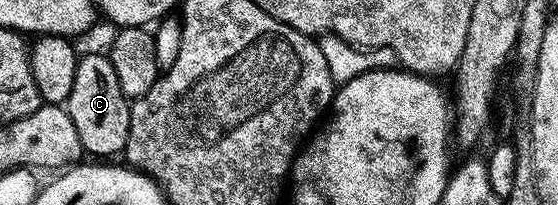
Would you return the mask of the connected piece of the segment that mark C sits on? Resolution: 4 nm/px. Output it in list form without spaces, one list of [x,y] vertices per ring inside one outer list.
[[[103,52],[101,53],[88,53],[79,58],[76,62],[76,70],[74,71],[74,87],[70,87],[70,95],[68,96],[68,100],[66,102],[66,108],[68,114],[70,115],[70,119],[74,123],[74,131],[78,131],[78,139],[82,143],[82,147],[84,148],[85,154],[91,155],[93,153],[93,158],[96,159],[116,159],[121,156],[124,152],[124,148],[126,147],[126,139],[128,138],[128,132],[130,131],[130,101],[129,98],[124,96],[124,92],[122,91],[122,87],[118,87],[118,75],[114,75],[114,67],[110,63],[110,59]]]

